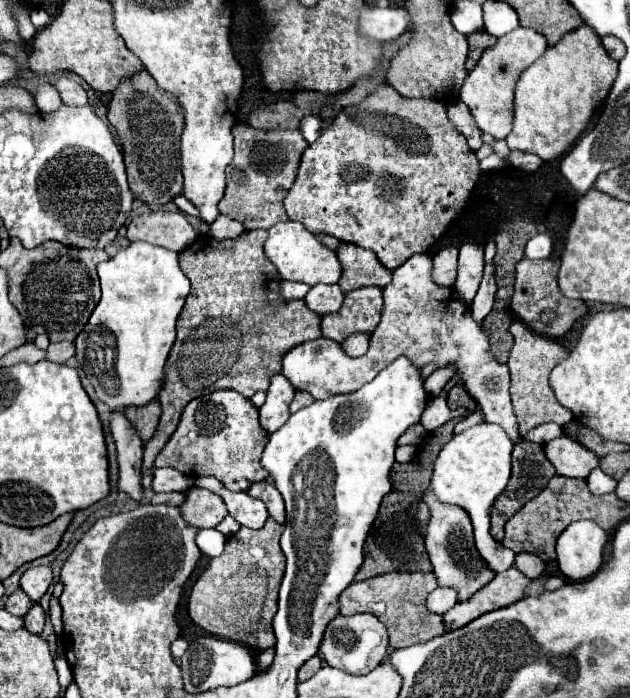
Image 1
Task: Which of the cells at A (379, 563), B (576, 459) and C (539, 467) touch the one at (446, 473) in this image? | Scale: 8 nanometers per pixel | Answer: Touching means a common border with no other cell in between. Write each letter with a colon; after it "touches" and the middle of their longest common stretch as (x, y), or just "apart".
A: touches (435, 459)
B: apart
C: touches (497, 496)

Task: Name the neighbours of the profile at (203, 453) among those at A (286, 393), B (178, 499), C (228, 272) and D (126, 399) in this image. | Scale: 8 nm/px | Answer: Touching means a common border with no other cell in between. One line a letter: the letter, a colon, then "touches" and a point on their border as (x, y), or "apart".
A: touches (260, 424)
B: apart
C: touches (185, 407)
D: apart

